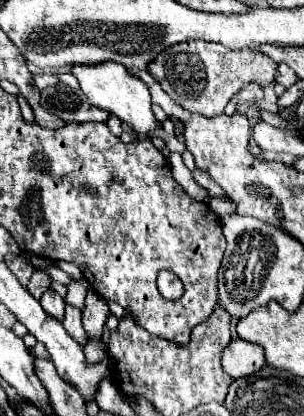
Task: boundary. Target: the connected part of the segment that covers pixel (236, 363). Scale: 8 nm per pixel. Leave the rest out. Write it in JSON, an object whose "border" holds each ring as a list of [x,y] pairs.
{"border":[[[237,337],[225,347],[225,351],[221,355],[221,365],[223,365],[225,373],[233,379],[247,377],[265,365],[263,349],[259,345],[253,345],[249,341],[243,341]]]}

